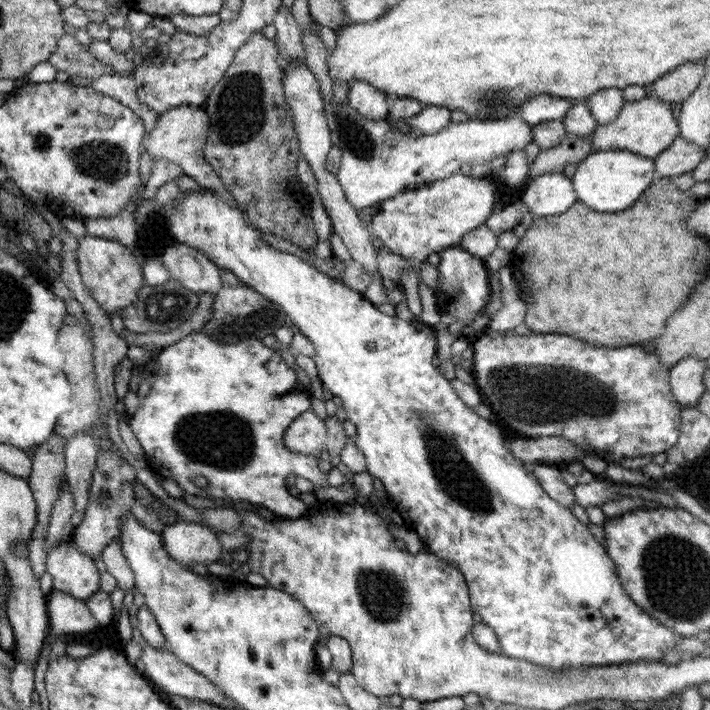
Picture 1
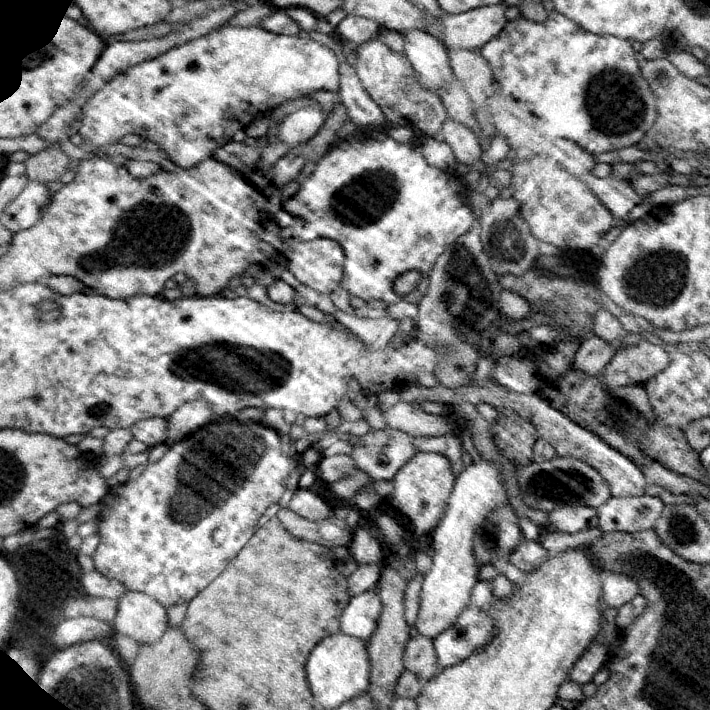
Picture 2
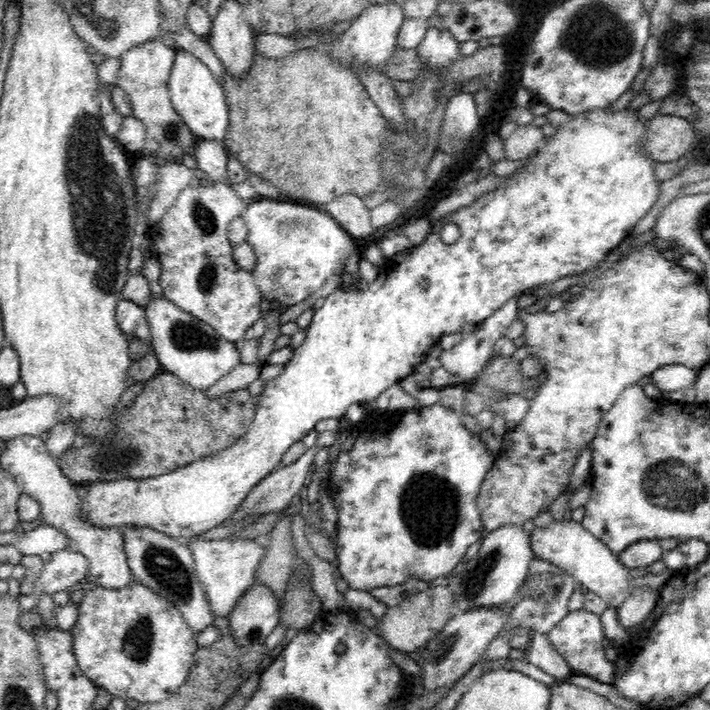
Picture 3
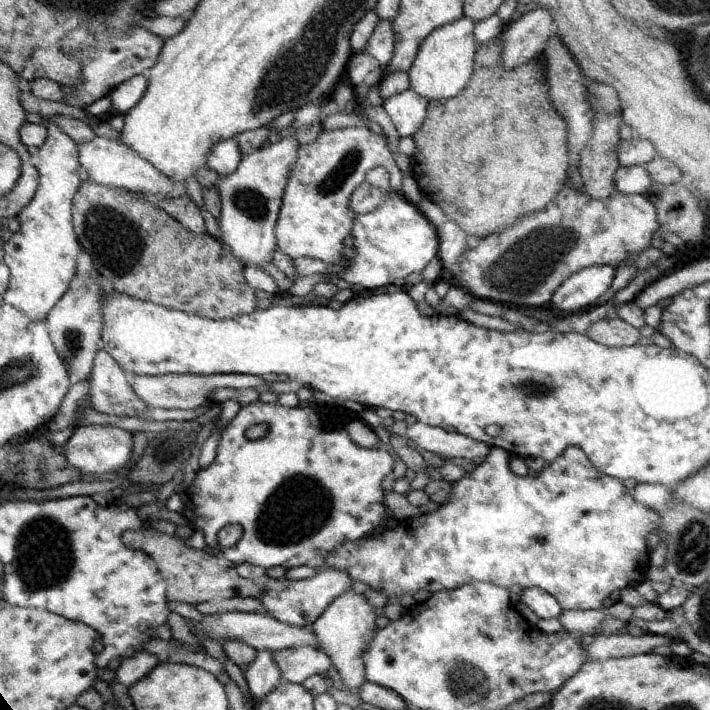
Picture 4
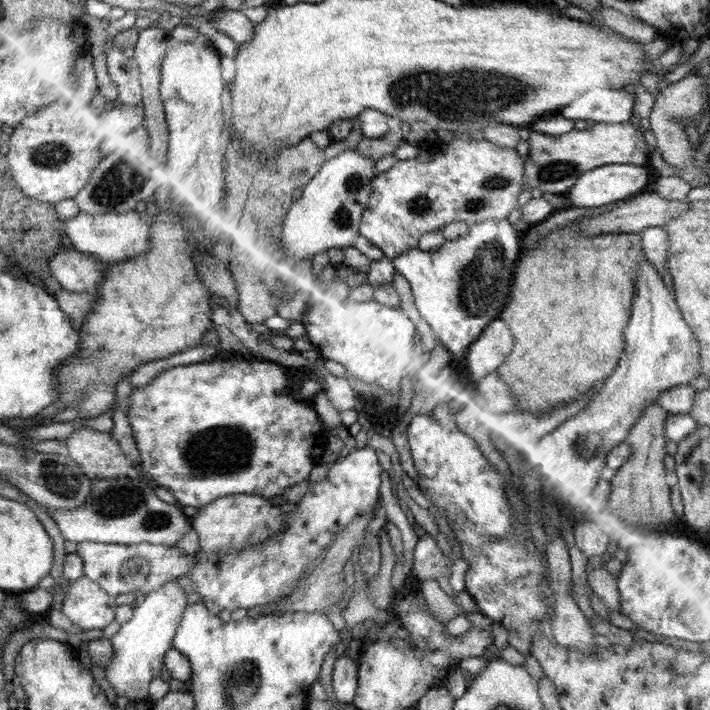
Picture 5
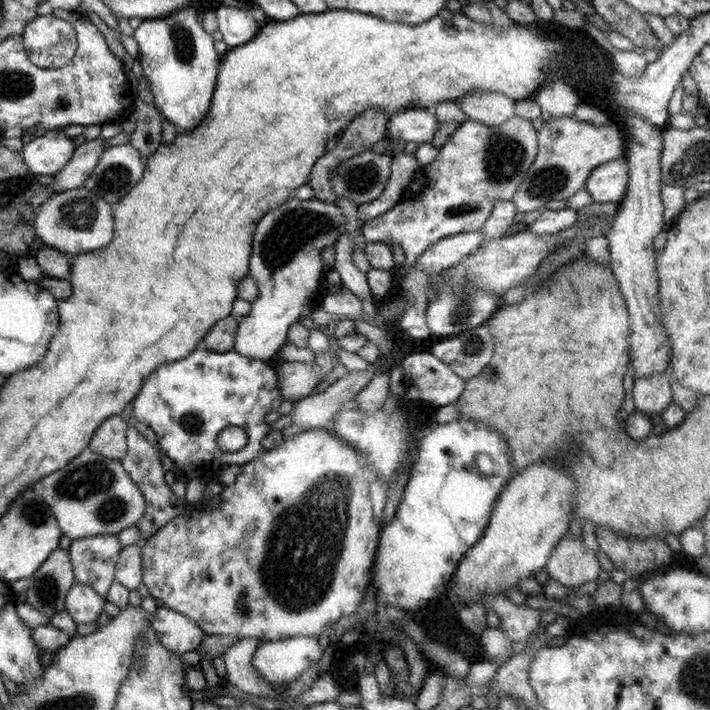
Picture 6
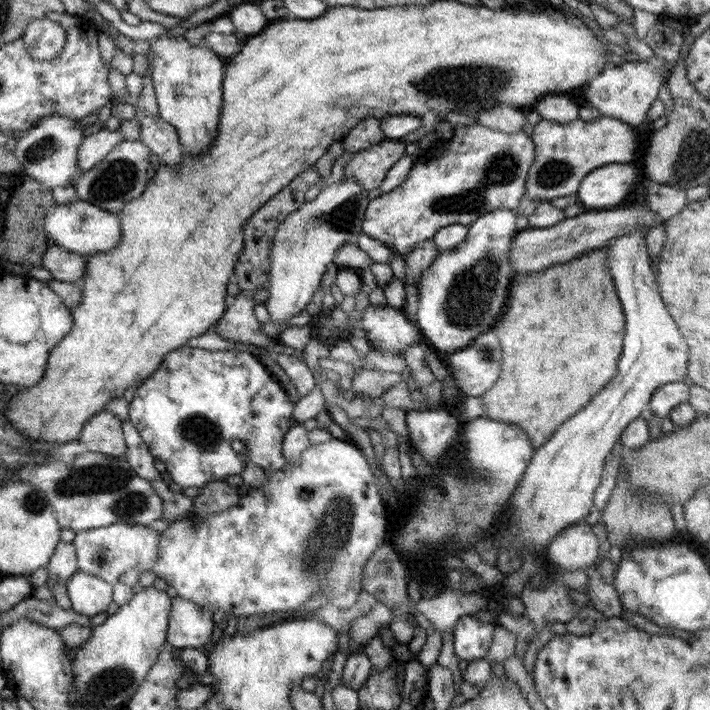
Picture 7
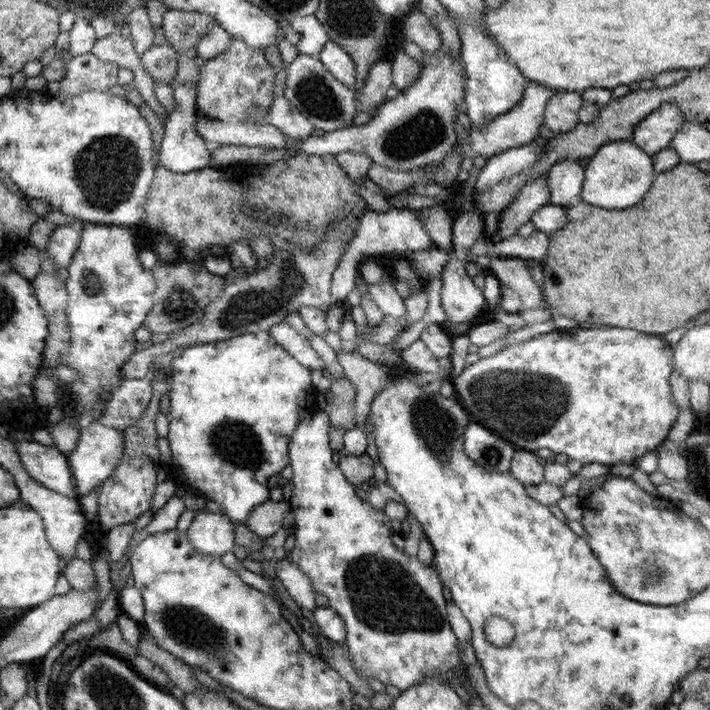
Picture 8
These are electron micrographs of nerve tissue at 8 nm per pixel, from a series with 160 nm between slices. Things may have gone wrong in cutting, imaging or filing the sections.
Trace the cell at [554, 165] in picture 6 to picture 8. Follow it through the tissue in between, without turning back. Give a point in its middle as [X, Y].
[655, 133]

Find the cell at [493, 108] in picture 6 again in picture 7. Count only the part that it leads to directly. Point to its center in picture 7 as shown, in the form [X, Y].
[506, 119]

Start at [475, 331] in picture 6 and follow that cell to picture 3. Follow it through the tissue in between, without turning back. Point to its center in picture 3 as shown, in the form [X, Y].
[349, 211]

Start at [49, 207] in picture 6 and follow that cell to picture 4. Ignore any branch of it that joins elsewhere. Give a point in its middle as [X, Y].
[112, 394]

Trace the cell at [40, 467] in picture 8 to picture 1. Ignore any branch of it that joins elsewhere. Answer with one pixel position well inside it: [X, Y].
[10, 459]

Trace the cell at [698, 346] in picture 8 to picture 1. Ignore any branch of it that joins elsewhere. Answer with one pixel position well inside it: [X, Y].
[687, 378]

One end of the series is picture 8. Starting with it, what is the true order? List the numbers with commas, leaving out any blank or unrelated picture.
8, 2, 1, 4, 3, 5, 7, 6

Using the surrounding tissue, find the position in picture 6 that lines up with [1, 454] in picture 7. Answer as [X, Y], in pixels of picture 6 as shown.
[4, 458]

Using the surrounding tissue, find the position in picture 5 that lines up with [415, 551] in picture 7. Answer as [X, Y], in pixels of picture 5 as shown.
[418, 549]

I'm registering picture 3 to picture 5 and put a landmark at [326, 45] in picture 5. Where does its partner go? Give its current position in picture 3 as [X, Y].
[58, 361]

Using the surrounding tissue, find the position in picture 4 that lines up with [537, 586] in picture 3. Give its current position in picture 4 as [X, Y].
[304, 645]

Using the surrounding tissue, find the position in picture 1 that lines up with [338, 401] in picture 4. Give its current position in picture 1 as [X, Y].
[313, 380]

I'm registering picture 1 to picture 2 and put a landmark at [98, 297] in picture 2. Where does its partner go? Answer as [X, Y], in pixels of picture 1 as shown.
[466, 594]

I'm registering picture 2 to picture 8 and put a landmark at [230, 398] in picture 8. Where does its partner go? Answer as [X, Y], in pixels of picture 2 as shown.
[398, 227]

